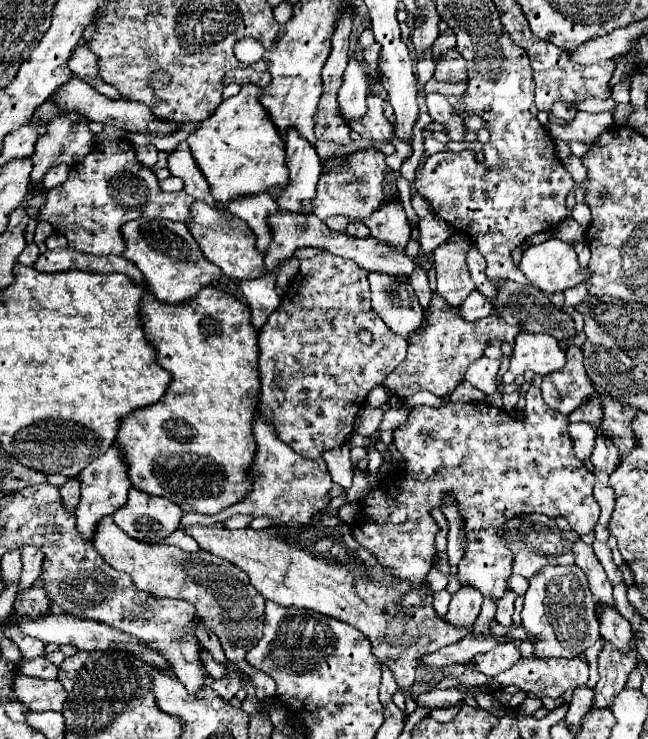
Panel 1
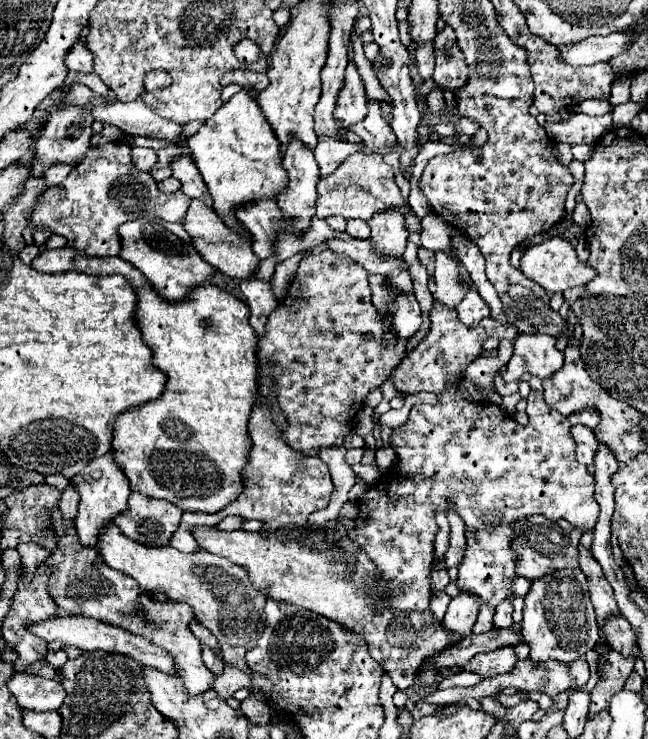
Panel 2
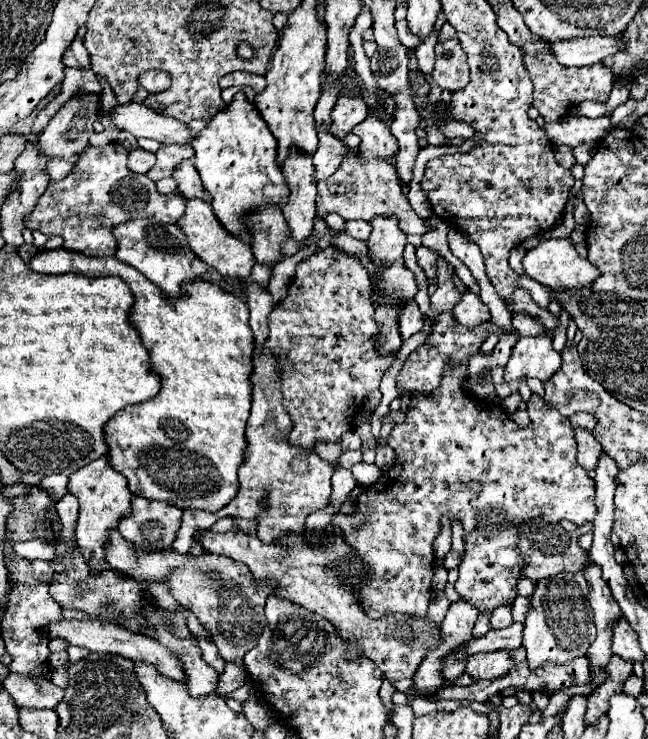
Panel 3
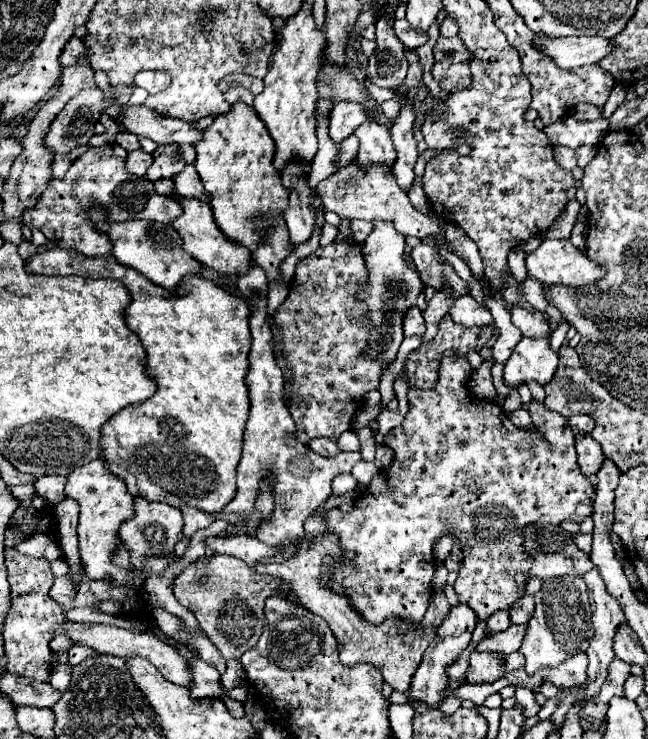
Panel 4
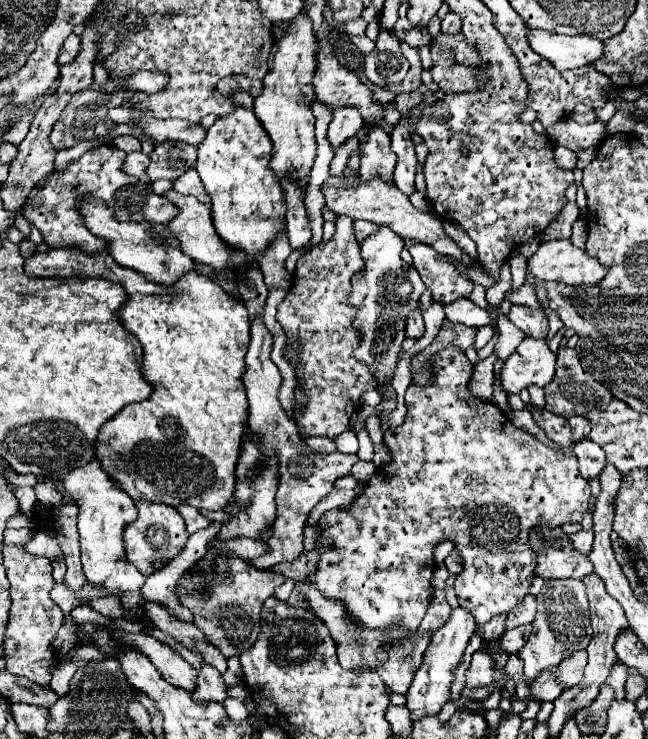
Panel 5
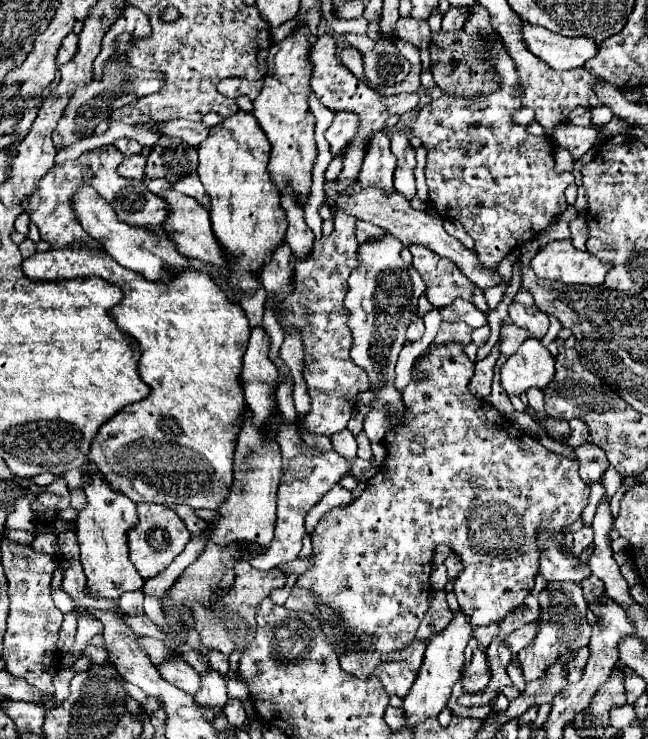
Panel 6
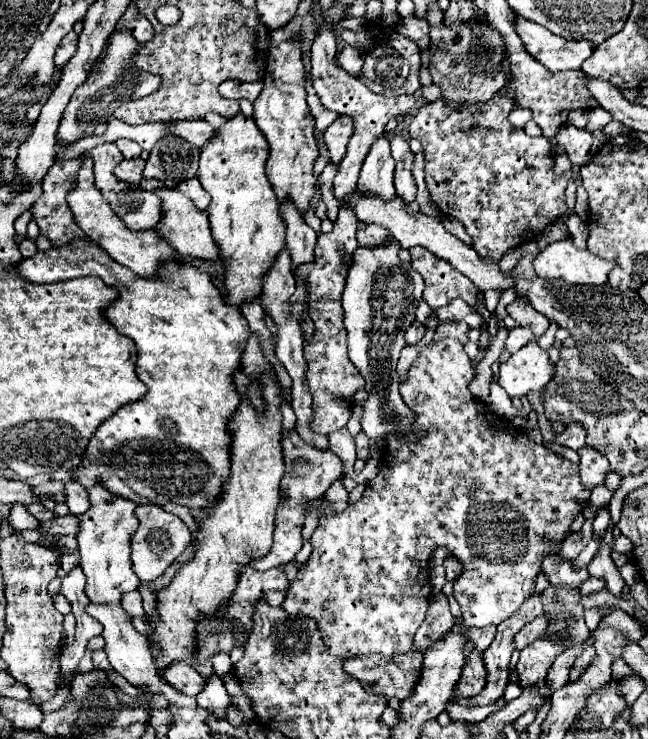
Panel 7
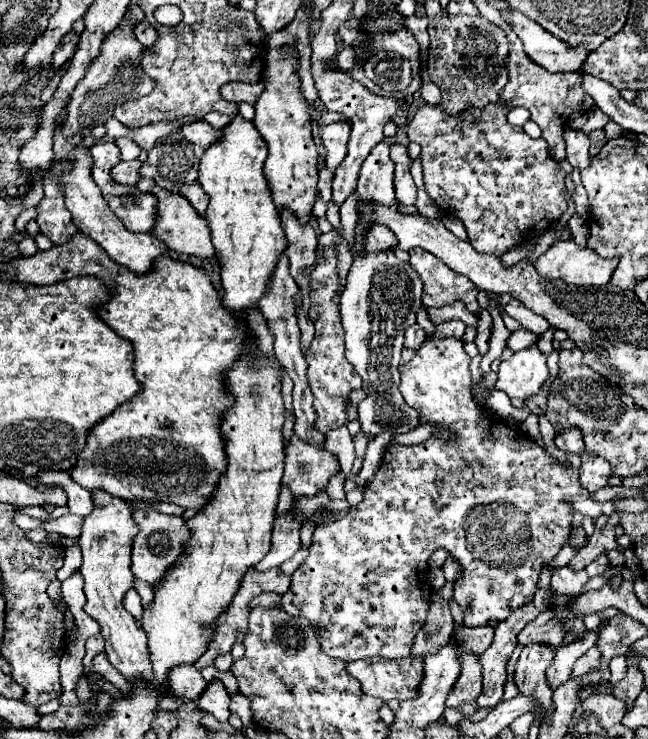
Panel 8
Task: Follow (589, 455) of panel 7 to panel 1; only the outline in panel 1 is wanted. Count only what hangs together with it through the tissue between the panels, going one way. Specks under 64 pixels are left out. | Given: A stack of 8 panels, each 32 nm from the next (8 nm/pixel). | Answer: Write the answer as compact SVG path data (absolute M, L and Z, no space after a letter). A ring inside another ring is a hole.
M578 422L578 424L570 424L570 436L574 440L574 452L576 458L580 462L588 460L592 456L592 448L596 444L596 436L594 436L594 428L586 422Z

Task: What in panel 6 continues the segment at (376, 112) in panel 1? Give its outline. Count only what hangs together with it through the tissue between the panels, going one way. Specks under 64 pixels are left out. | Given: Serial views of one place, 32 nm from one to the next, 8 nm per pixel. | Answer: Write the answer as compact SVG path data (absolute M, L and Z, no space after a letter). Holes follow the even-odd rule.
M378 132L372 136L364 164L358 176L358 184L364 188L380 188L384 194L394 192L394 168L396 168L396 158L390 152L390 138L384 132Z

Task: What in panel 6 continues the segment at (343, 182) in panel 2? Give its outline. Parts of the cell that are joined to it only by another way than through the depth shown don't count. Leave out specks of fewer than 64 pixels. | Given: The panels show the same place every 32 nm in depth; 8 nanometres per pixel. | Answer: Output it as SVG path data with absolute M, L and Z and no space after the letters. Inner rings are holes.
M328 182L328 184L324 186L324 190L326 190L326 194L336 202L336 208L338 208L338 210L348 212L348 214L356 216L358 220L372 222L372 224L376 224L376 226L388 230L392 236L396 236L396 238L404 244L404 248L414 246L414 244L420 244L420 246L430 248L430 250L436 252L438 256L452 260L452 262L460 268L460 272L464 272L464 276L468 276L478 288L486 290L486 288L504 284L504 280L502 280L502 276L498 274L498 270L484 268L484 264L480 264L476 252L464 248L462 242L458 242L454 236L450 236L450 234L444 230L442 218L440 218L438 214L428 214L428 212L412 210L412 208L410 208L410 202L404 200L402 194L394 192L394 194L390 194L390 196L386 196L386 194L380 192L378 188L360 188L358 184L354 184L348 192L338 194L338 192L336 192L336 182Z

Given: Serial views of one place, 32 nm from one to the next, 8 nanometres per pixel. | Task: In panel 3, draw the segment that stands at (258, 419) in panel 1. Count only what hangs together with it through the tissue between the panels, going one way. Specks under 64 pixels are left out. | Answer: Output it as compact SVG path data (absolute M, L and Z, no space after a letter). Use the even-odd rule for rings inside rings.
M260 284L246 286L246 298L250 306L250 328L254 334L254 352L252 352L252 410L246 424L246 450L244 462L238 468L238 484L240 490L236 498L216 514L200 512L200 510L184 510L180 536L176 538L174 550L178 554L186 554L192 546L192 534L200 528L210 528L216 520L224 516L240 516L240 518L256 518L258 520L258 538L262 542L278 542L278 538L286 534L302 534L304 520L308 514L324 508L330 502L332 486L332 464L320 460L314 452L304 452L304 448L296 448L288 440L288 432L292 430L292 420L284 406L280 404L280 372L276 372L276 360L272 356L264 356L264 342L268 340L268 314L272 312L272 298L266 288ZM262 498L270 500L270 508L262 508L258 502Z

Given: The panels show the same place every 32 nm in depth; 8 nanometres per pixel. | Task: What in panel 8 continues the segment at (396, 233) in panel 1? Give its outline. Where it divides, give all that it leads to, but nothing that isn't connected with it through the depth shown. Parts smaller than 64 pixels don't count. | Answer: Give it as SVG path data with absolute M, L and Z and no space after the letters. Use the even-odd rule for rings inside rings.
M394 250L386 252L366 252L362 258L358 256L350 268L346 288L340 296L340 318L344 326L344 346L346 346L346 360L364 380L362 390L366 398L358 404L362 432L366 436L376 436L384 430L388 432L408 432L420 426L420 414L404 404L404 398L398 390L398 362L404 348L404 330L416 322L416 312L422 306L422 282L414 270L400 270L400 260L394 256Z

